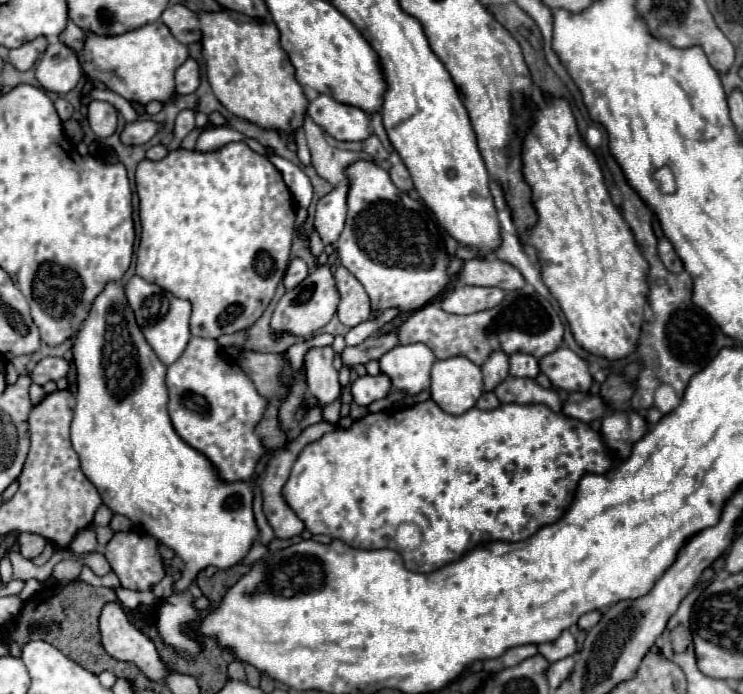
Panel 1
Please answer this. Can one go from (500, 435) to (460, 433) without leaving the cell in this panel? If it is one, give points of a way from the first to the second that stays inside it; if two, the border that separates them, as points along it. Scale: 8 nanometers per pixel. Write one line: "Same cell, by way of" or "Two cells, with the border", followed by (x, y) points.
Same cell, by way of (480, 436)

